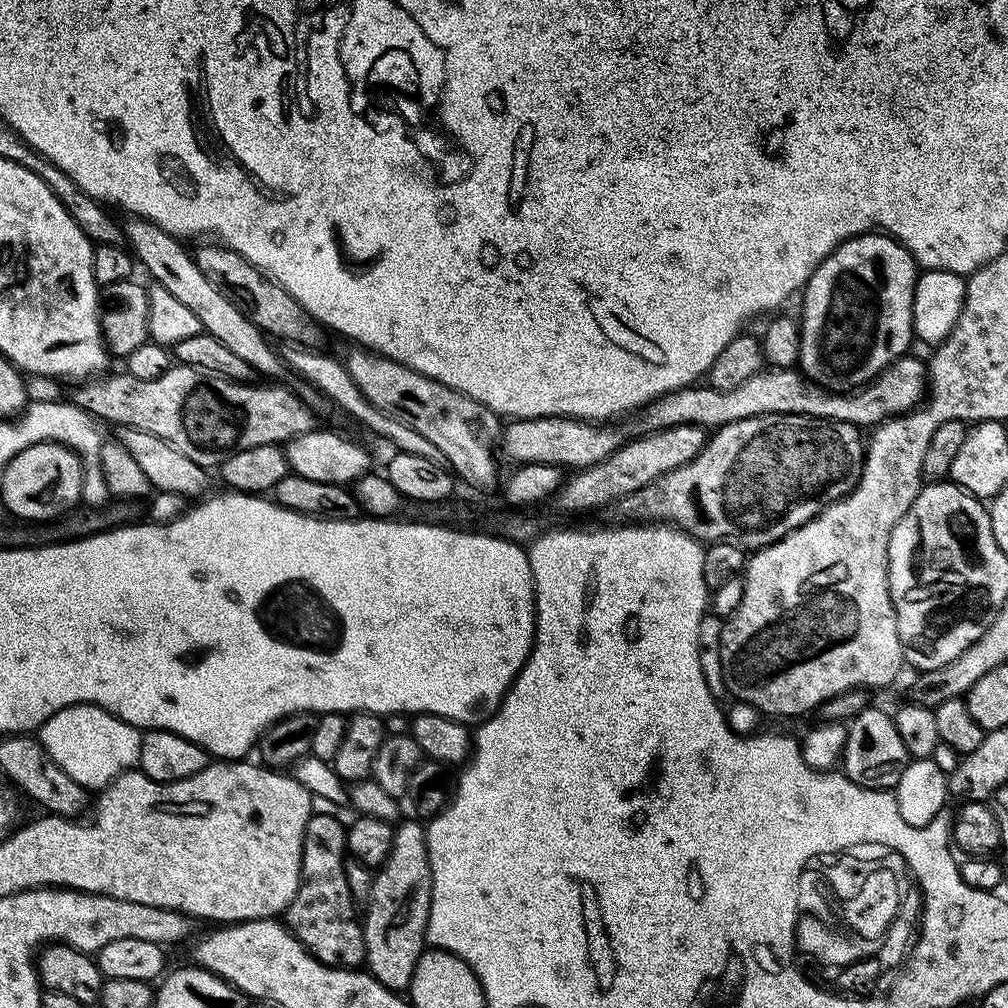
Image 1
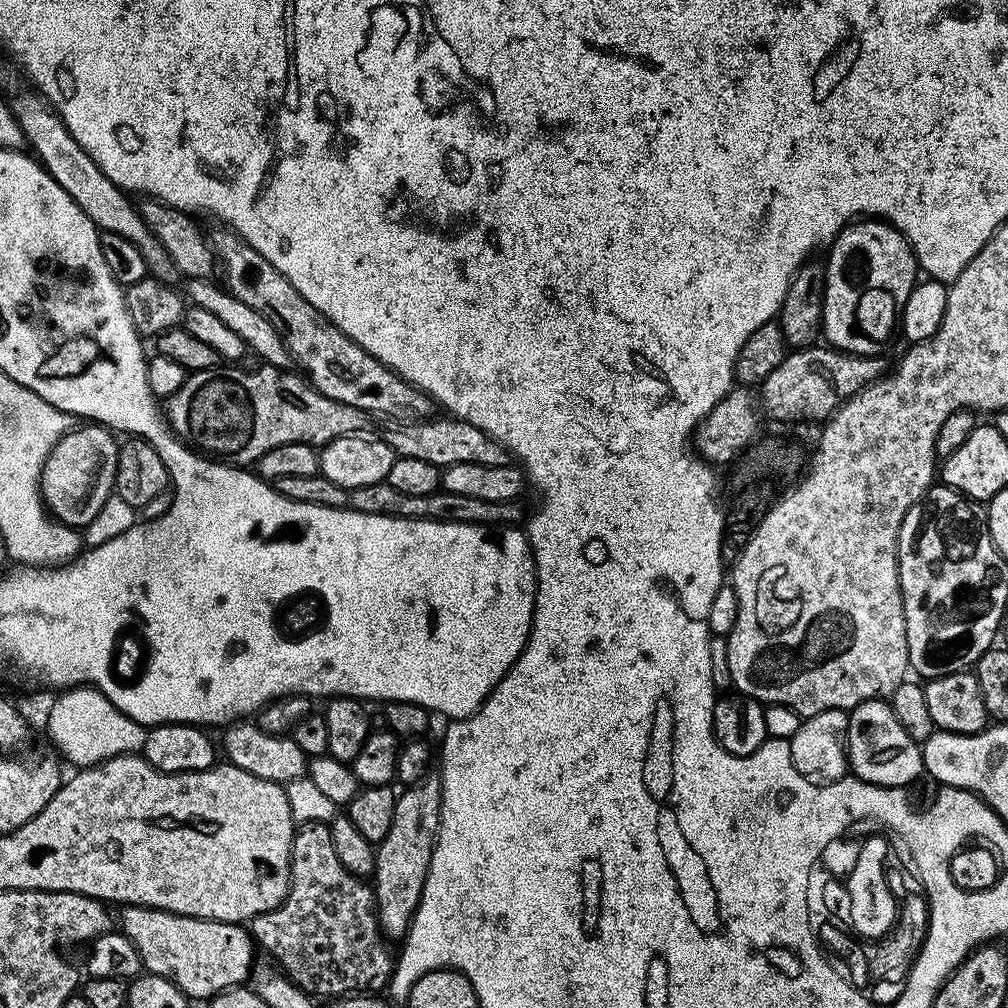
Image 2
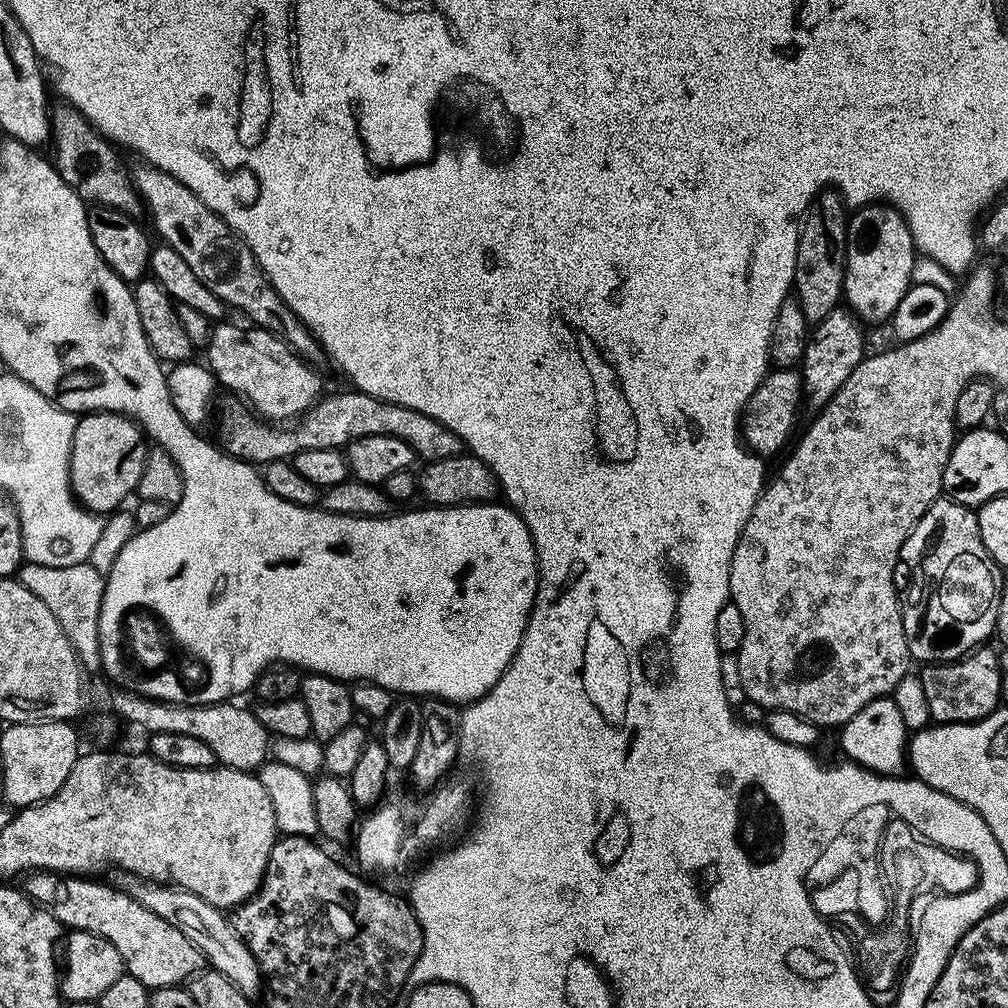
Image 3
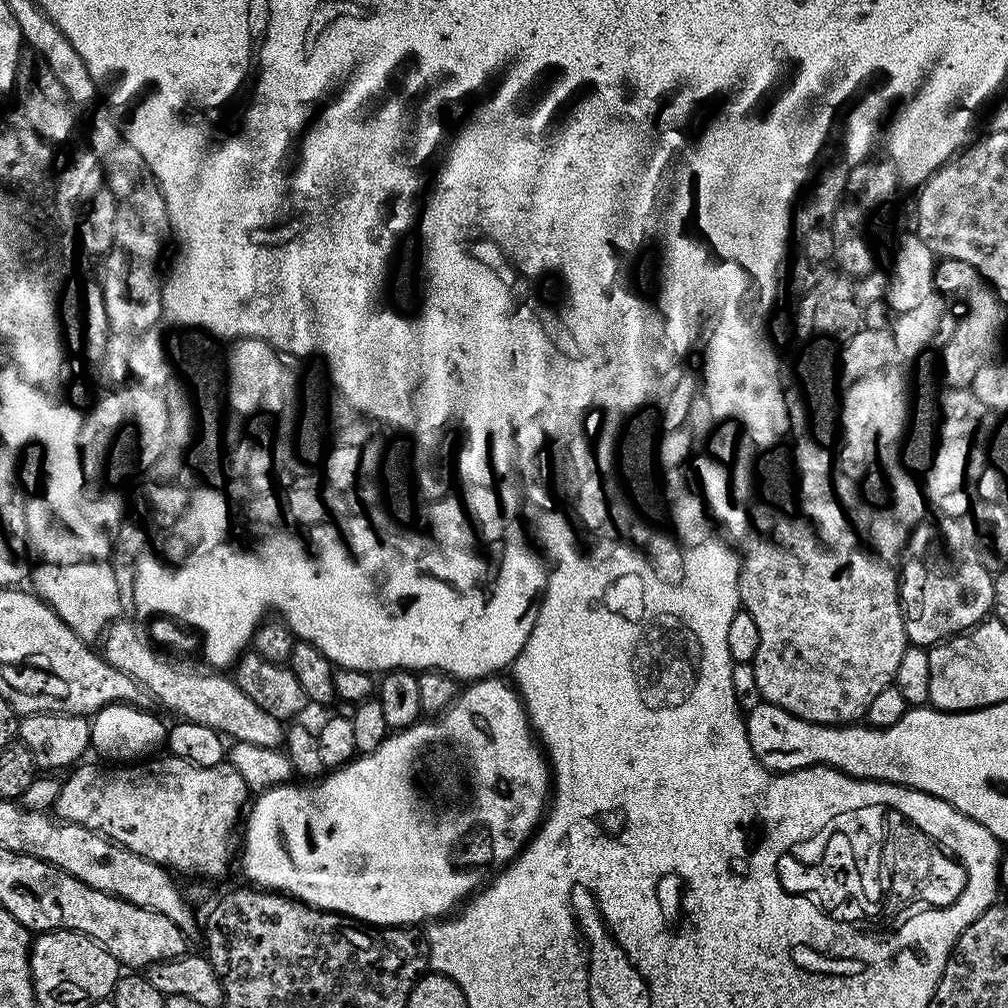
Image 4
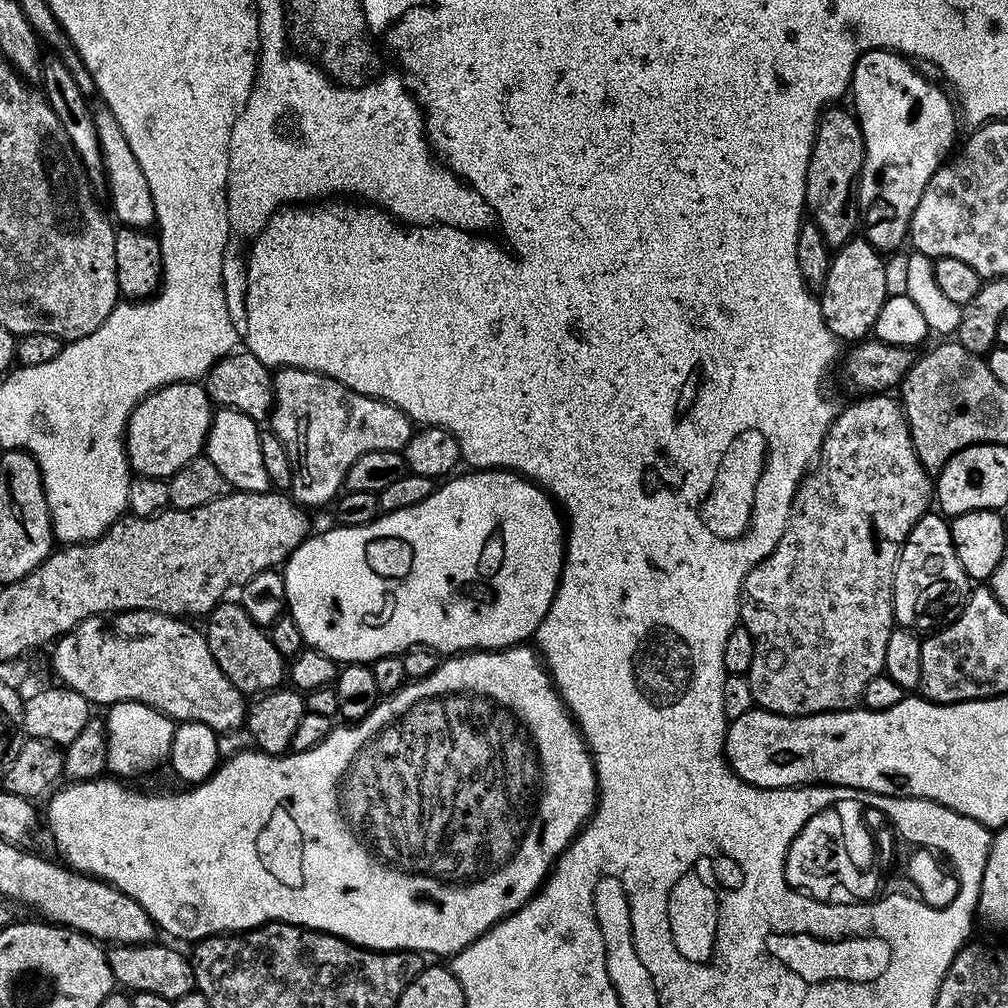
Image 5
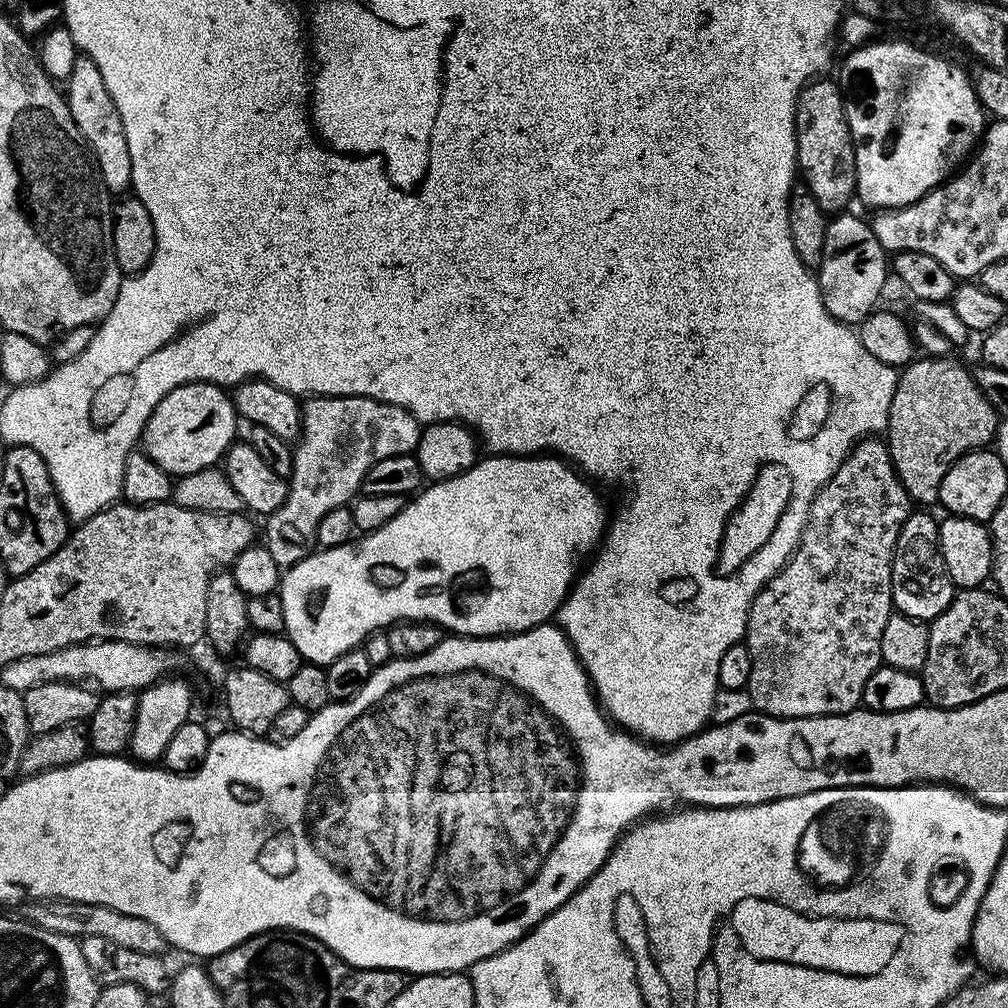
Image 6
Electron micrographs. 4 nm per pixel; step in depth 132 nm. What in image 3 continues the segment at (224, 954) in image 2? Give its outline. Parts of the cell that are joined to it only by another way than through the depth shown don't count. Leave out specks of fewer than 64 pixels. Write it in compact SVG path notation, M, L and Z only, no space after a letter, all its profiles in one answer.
M39 870L27 873L23 880L22 891L24 895L31 898L41 908L45 908L65 929L89 932L106 938L106 942L110 942L110 946L116 947L118 954L122 954L125 973L138 978L138 982L142 982L149 990L183 985L201 971L202 965L205 963L204 956L198 950L198 946L194 946L194 942L190 942L190 938L186 938L186 934L182 934L182 930L178 930L178 926L158 918L158 914L154 914L154 910L146 910L146 906L134 902L134 898L121 892L119 887L112 885L111 888L108 884L99 884L96 881L99 879L85 878L80 874L64 875L59 872Z

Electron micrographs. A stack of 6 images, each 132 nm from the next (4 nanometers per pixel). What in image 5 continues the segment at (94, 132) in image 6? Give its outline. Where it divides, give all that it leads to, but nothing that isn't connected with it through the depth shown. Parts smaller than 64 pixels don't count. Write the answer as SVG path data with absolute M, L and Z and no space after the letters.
M107 106L100 107L93 113L95 118L95 132L98 134L100 153L103 156L106 193L110 196L110 204L114 212L113 217L127 228L149 229L156 221L153 196L150 186L138 160L126 140L118 120Z

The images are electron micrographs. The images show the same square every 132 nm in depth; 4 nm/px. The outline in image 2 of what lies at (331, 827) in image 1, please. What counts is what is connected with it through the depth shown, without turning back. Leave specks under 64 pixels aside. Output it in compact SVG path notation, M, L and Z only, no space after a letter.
M306 821L295 829L292 838L292 879L288 881L288 897L274 910L263 912L261 916L255 916L250 922L250 935L263 951L265 948L281 964L277 965L284 975L313 998L321 998L320 996L343 998L349 994L380 994L387 989L388 982L392 978L394 952L387 948L389 945L380 931L380 923L376 917L376 894L373 885L355 876L350 870L346 870L346 866L342 866L342 862L338 862L338 854L334 850L334 838L330 838L328 824L322 821Z

